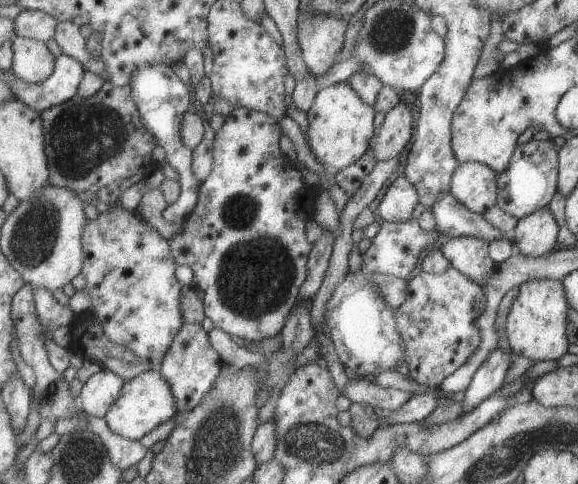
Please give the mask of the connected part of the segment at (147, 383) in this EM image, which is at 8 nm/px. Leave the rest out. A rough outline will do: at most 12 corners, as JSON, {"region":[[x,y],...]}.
{"region":[[161,370],[123,385],[105,418],[140,441],[178,411]]}

